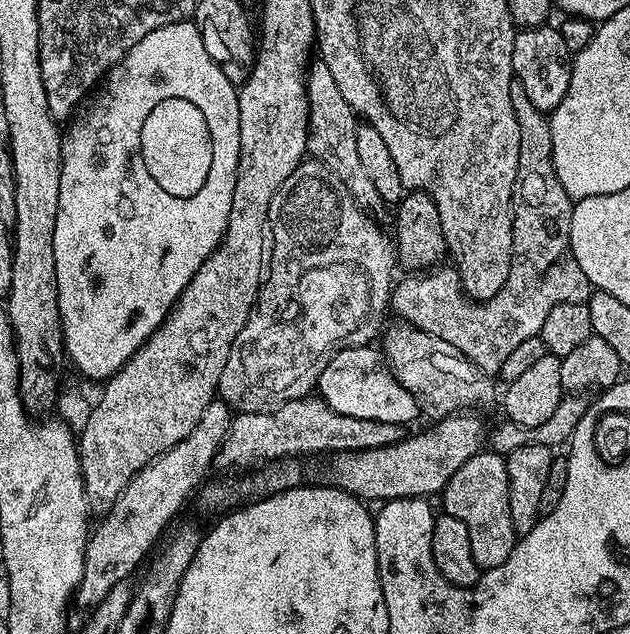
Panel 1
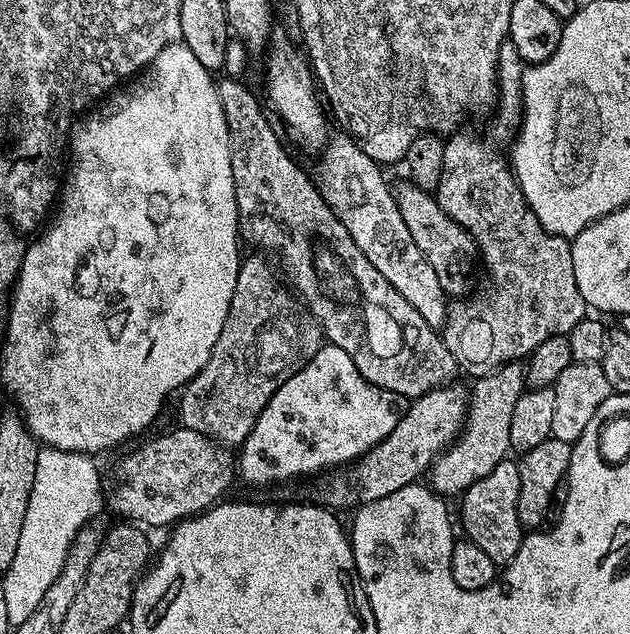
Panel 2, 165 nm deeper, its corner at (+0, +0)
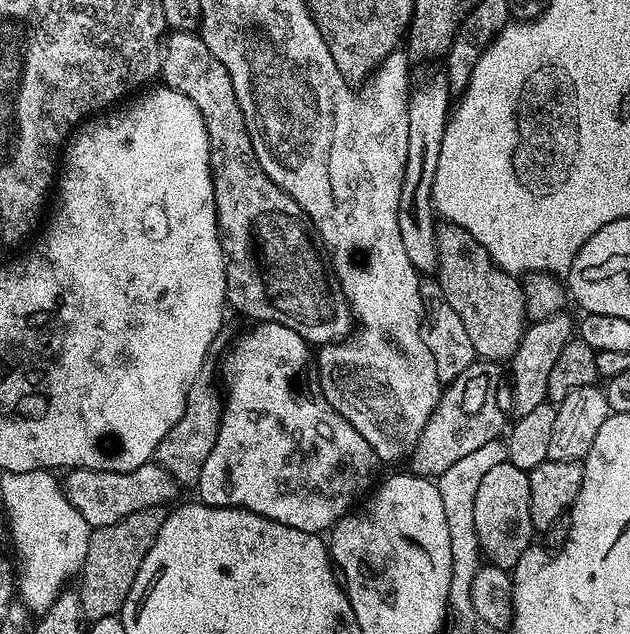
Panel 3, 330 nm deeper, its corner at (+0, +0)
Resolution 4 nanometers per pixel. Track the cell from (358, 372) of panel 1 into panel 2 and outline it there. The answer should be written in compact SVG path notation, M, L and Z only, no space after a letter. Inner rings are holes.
M325 342L320 345L318 354L302 366L302 370L278 386L274 398L270 398L262 414L258 414L258 422L254 422L250 434L238 448L239 479L241 476L246 483L264 488L267 484L284 484L295 476L312 478L319 473L351 465L388 437L390 430L402 422L409 403L409 397L370 383L362 376L358 366L354 366L354 358L350 358L346 350Z

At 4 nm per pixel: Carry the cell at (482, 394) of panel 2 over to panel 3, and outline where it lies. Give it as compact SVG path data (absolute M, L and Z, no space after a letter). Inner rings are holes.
M568 314L533 320L524 329L524 337L518 344L517 352L510 359L510 408L516 416L530 414L548 400L550 370L558 362L558 354L567 346L574 336L574 320ZM512 380L512 384L511 384Z

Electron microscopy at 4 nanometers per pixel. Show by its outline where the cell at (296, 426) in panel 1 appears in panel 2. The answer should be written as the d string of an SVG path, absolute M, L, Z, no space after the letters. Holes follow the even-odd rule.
M183 426L177 429L177 432L168 432L165 436L142 445L137 452L132 452L125 460L117 462L116 469L112 472L112 485L109 488L107 485L106 488L106 504L109 509L112 507L120 518L147 526L149 529L160 528L163 524L172 526L185 518L207 512L223 497L220 495L227 490L232 476L234 480L234 460L233 457L232 460L228 457L229 449L225 445L216 443L209 436L203 436L201 432Z

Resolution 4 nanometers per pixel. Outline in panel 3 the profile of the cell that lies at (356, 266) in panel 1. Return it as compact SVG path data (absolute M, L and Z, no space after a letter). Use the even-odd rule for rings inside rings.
M208 370L201 372L200 377L194 382L194 386L190 386L190 394L184 403L182 418L178 418L178 422L174 422L170 434L166 434L166 438L162 438L160 449L156 451L155 459L160 467L166 469L176 479L177 485L180 486L184 486L184 484L188 484L188 486L195 485L202 466L206 462L206 458L210 458L210 450L214 450L214 442L218 438L220 416L224 413L224 400L222 399L221 389L218 384L218 389L216 389L216 384L212 381L210 372Z

